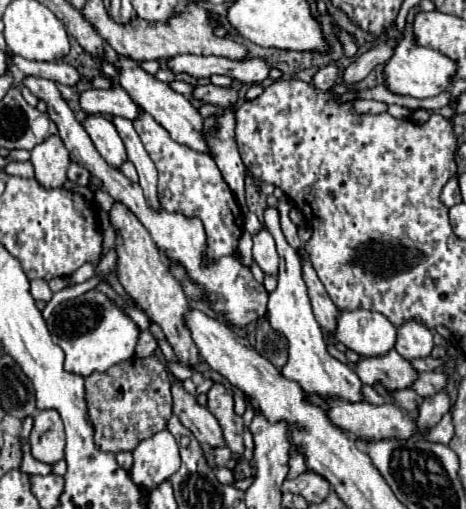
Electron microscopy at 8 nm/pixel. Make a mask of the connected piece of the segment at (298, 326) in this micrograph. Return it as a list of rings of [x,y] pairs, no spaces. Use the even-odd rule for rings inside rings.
[[[275,208],[265,210],[265,222],[263,226],[273,234],[277,242],[277,252],[279,252],[279,284],[277,288],[269,294],[267,302],[267,320],[273,330],[281,332],[289,340],[289,360],[283,366],[281,374],[289,380],[295,380],[301,384],[301,388],[309,394],[317,394],[323,400],[345,400],[345,402],[365,402],[365,396],[361,392],[361,380],[357,374],[343,362],[335,360],[327,352],[327,344],[323,340],[323,330],[315,322],[309,296],[307,296],[307,286],[301,278],[301,262],[297,252],[287,244],[281,228],[279,228],[279,214]]]

